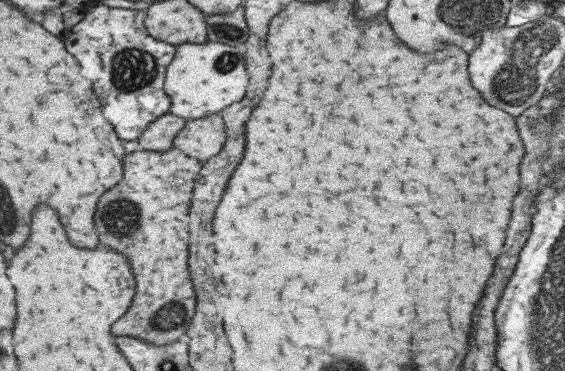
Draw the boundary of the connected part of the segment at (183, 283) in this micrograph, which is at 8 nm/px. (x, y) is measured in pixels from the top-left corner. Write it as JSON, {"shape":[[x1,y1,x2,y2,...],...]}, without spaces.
{"shape":[[175,146,166,152,139,148,126,156,124,180,106,194,106,200,98,204,96,226,102,242,114,250,122,250,122,254,130,258,134,274,138,274,138,294,134,298,134,306,126,316,122,316,118,326,114,326,114,334,146,338,148,342,157,345,176,342,182,334,187,334,188,326,196,314,196,292,188,270,190,202,203,165,202,160,187,155]]}

